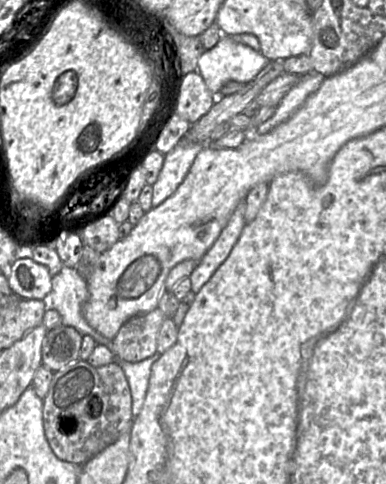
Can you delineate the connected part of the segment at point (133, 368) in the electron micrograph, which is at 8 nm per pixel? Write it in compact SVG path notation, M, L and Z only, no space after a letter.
M156 353L137 363L130 363L117 358L115 360L122 367L131 390L132 414L134 418L142 410L149 387L151 368L161 355L160 353Z

